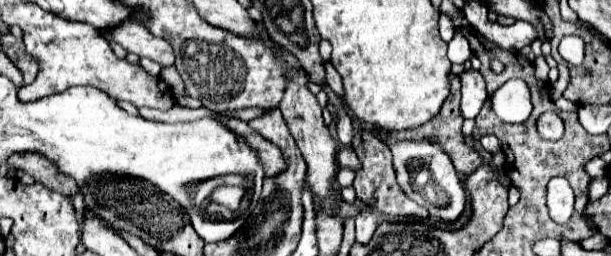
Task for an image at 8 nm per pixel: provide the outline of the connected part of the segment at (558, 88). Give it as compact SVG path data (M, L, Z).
M559 63L557 68L559 70L559 78L557 82L550 85L550 95L554 101L563 96L570 80L569 69L565 63Z

